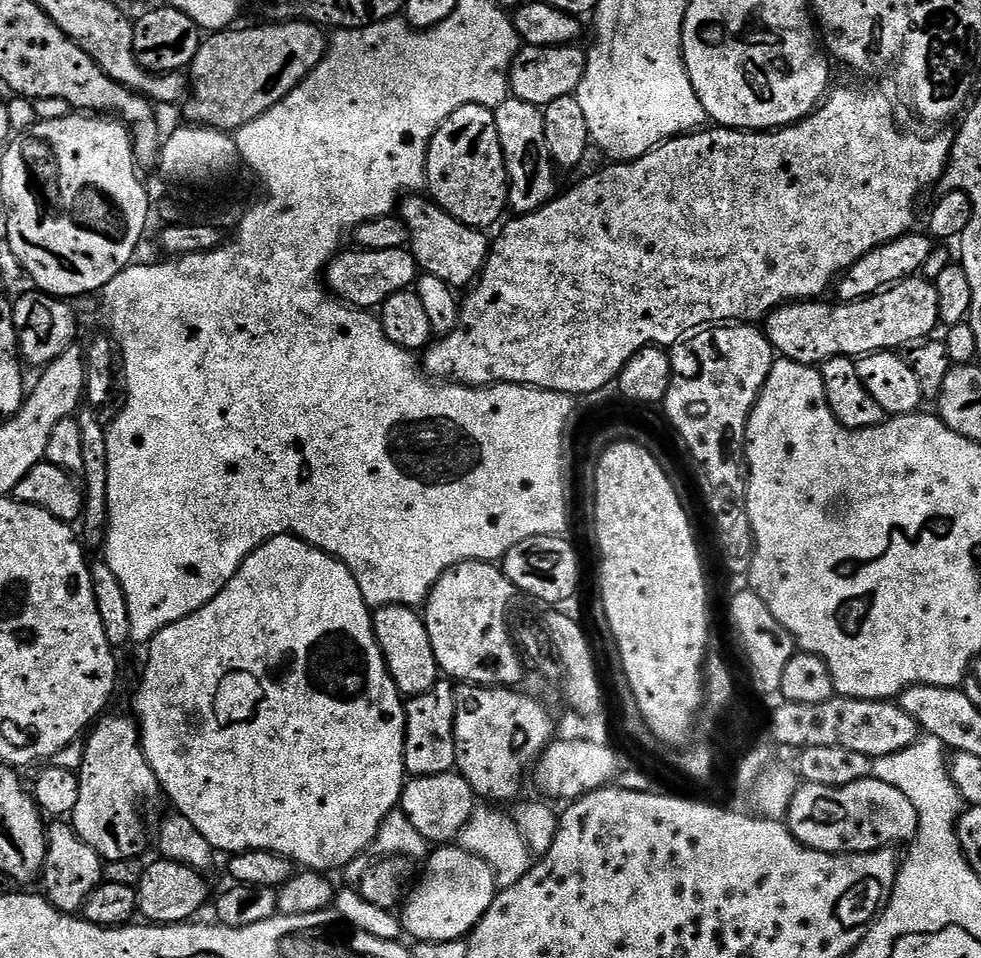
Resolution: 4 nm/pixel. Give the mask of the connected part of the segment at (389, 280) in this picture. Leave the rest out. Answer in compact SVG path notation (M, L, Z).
M407 247L394 250L347 250L332 257L326 269L326 287L338 300L361 310L376 310L396 292L409 291L418 279L416 257Z

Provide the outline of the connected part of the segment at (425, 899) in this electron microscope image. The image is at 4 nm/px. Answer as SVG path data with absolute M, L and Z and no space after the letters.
M440 846L429 855L422 875L402 908L404 931L416 940L458 940L467 937L496 901L498 885L492 867L459 846Z

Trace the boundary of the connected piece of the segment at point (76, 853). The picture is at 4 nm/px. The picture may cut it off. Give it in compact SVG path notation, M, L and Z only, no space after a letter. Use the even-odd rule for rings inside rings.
M52 822L47 825L48 852L45 855L42 873L43 891L48 903L65 914L80 914L84 911L92 893L100 887L106 876L106 864L100 855L82 838L68 822Z

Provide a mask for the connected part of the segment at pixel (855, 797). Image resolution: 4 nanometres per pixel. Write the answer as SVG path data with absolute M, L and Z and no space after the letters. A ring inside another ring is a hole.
M875 778L859 780L850 786L837 788L801 783L788 807L786 823L794 838L798 838L798 842L816 852L833 854L876 852L879 848L892 848L897 846L896 844L904 846L915 840L918 830L918 810L914 810L914 802L910 802L910 798L902 794L902 790Z

